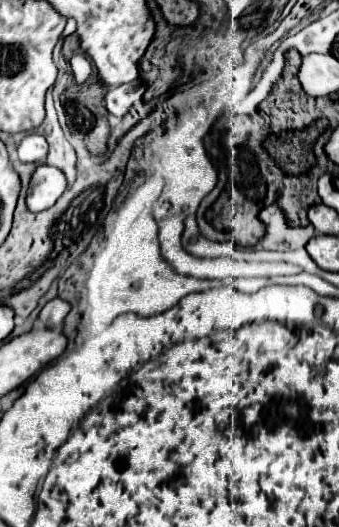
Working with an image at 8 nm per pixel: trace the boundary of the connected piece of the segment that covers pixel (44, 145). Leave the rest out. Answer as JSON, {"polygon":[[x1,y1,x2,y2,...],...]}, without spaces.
{"polygon":[[28,134,18,146,20,162,42,162,48,154,48,142,40,134]]}

